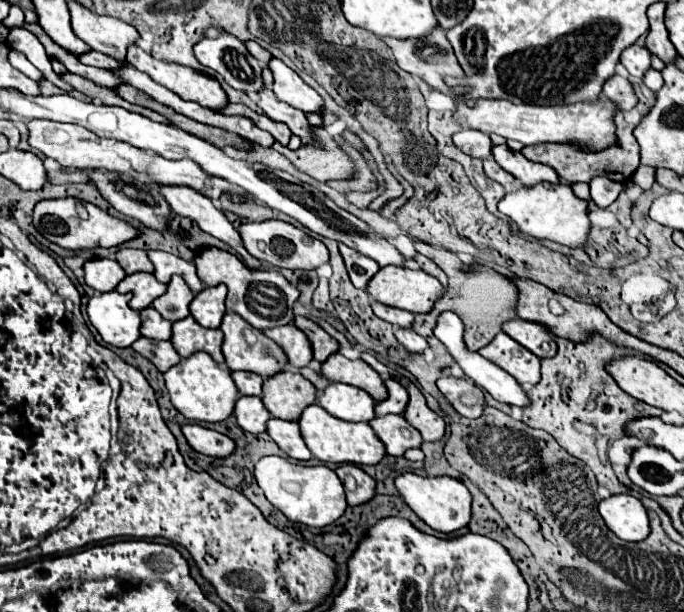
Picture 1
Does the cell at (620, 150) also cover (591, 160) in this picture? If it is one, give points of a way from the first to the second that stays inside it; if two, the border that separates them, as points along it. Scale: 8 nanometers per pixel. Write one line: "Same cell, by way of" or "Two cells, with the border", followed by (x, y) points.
Same cell, by way of (605, 155)

